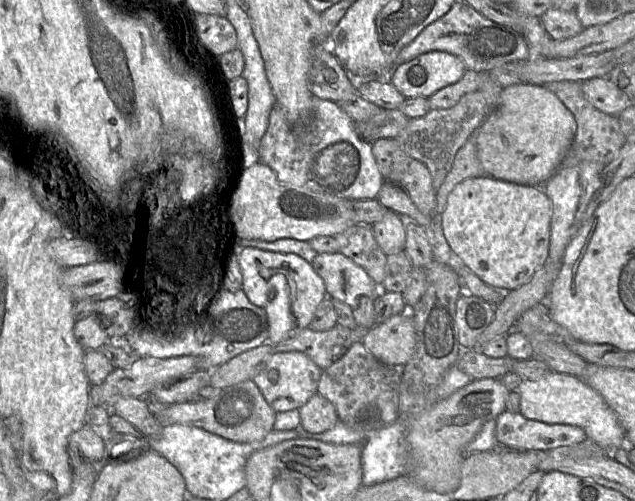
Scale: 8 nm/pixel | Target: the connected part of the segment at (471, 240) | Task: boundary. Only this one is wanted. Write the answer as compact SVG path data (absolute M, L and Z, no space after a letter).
M488 175L464 179L450 191L441 222L450 248L484 283L509 292L525 284L549 255L552 202L542 186L521 185Z

